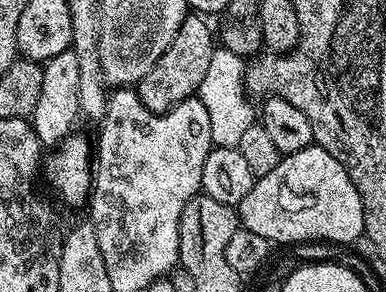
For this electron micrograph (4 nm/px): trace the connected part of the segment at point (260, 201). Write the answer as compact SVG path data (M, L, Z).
M315 145L283 156L270 173L259 176L238 204L238 219L243 230L266 237L272 245L312 240L352 245L364 234L364 206L354 181L332 154Z

